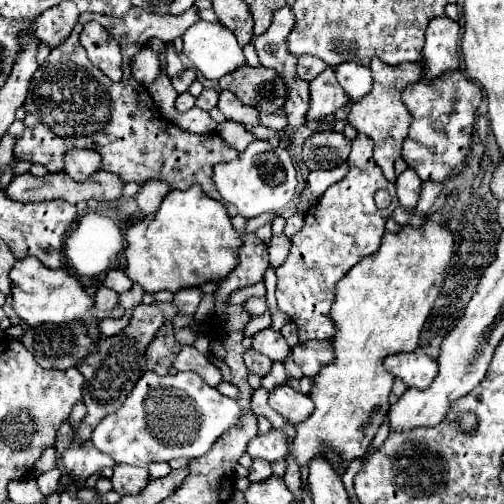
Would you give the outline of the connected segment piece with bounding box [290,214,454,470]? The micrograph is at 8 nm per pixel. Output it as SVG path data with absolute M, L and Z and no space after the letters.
M434 214L420 230L402 226L400 234L386 232L380 250L360 260L336 284L336 300L330 312L332 322L336 324L336 336L332 338L334 360L320 368L320 372L312 378L312 390L308 392L308 396L312 398L316 408L304 422L298 424L298 434L294 446L290 448L290 454L294 456L298 468L310 466L312 458L316 456L330 458L328 454L334 452L340 458L340 466L346 470L352 460L362 458L368 452L370 442L384 420L384 408L390 408L388 396L394 376L386 372L382 360L390 354L410 352L418 346L420 328L430 316L434 300L440 296L444 272L454 252L454 238L442 224L442 216L444 214Z

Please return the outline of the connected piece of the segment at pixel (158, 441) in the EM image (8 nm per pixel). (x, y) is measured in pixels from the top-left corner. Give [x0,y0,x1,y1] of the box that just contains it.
[92,372,240,468]

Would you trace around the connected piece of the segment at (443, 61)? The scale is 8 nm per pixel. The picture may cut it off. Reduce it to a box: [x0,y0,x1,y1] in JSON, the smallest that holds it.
[422,16,458,80]

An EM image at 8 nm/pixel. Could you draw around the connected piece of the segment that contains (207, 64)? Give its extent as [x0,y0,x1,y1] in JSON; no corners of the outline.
[182,20,246,80]

